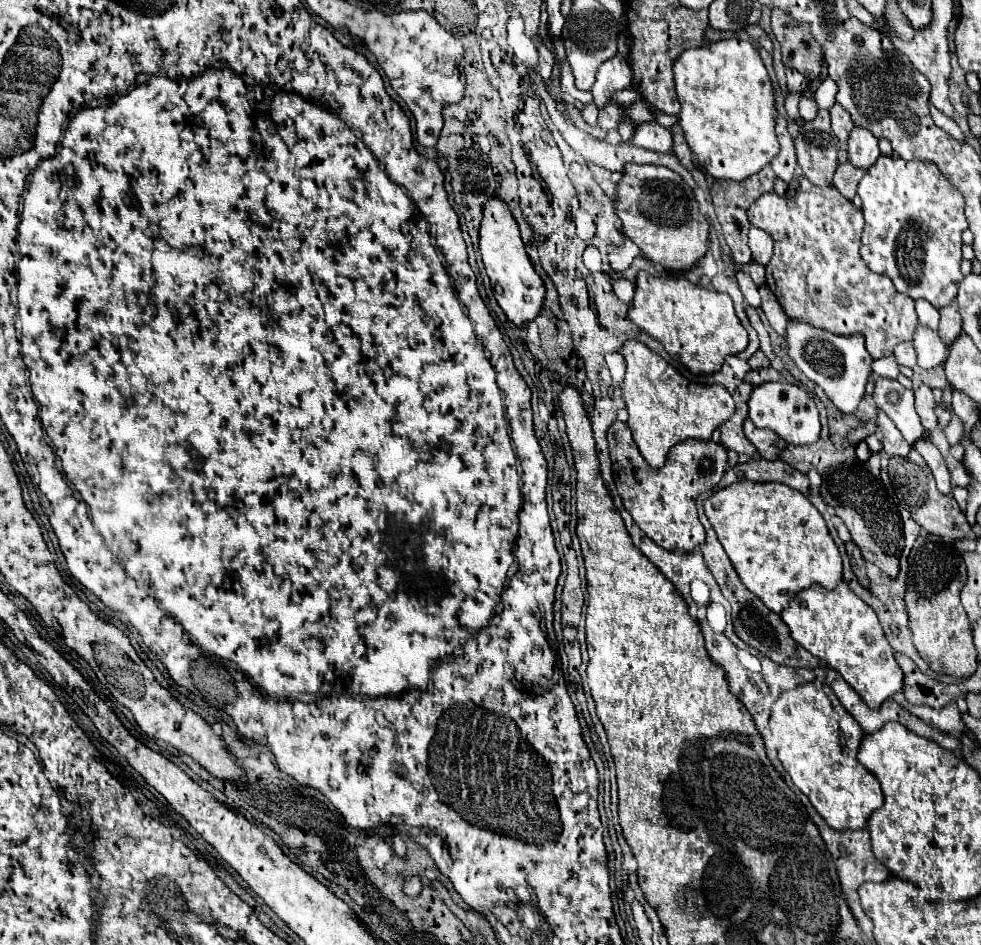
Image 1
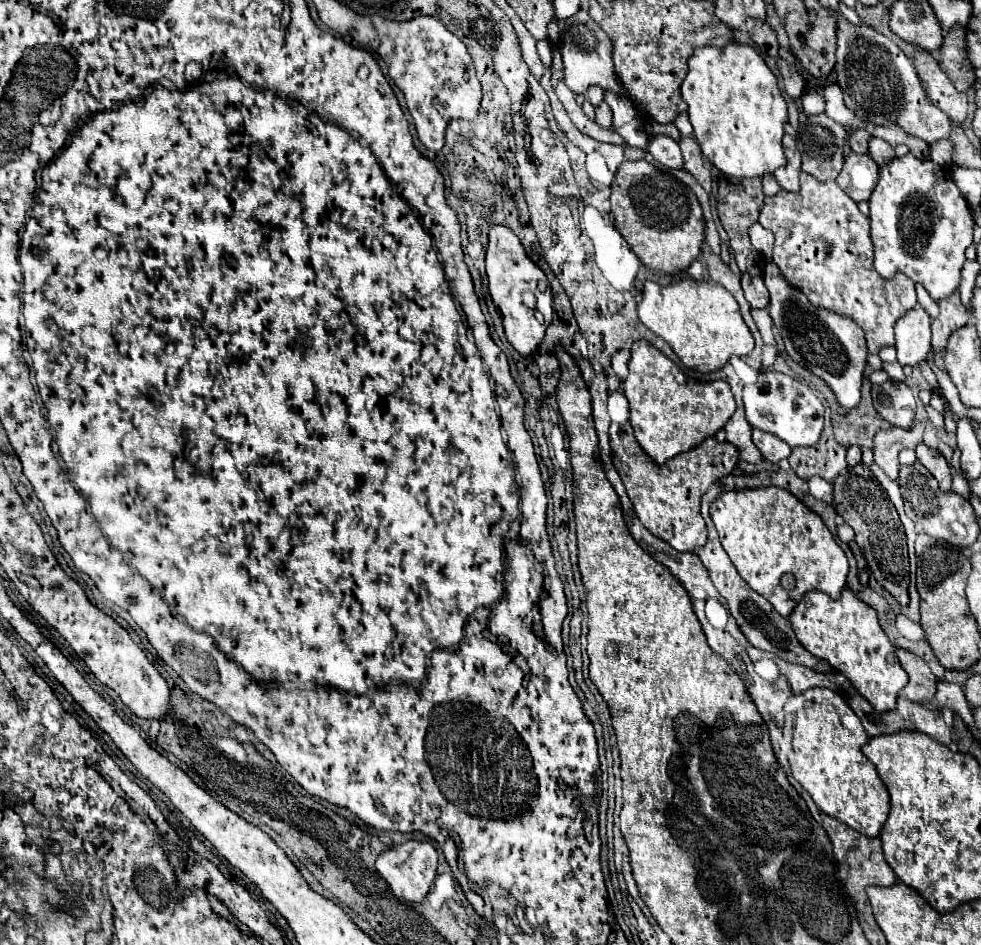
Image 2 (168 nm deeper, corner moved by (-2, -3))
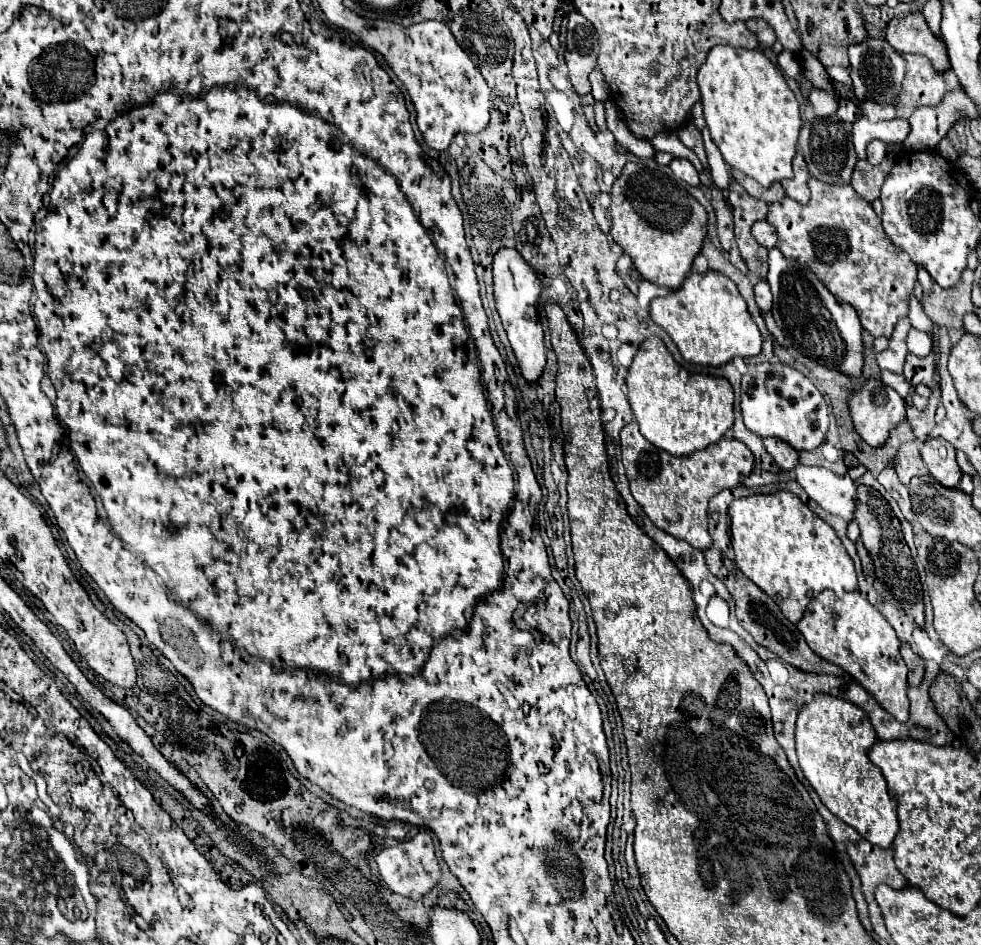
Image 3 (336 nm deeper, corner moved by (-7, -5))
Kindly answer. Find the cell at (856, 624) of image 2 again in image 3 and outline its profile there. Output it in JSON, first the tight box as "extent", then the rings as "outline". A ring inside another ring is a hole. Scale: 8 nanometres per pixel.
{"extent":[797,590,909,720],"outline":[[[825,590],[809,602],[797,628],[815,654],[847,670],[895,720],[909,720],[907,666],[899,654],[899,638],[887,618],[859,592],[837,598],[835,592]]]}

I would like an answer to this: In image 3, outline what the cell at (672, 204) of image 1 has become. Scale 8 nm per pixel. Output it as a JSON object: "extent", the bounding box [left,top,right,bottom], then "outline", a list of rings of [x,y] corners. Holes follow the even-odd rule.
{"extent":[611,164,707,290],"outline":[[[625,164],[621,176],[613,182],[611,188],[611,236],[623,248],[623,252],[633,260],[635,270],[641,278],[649,280],[655,286],[677,290],[683,278],[689,274],[693,258],[699,254],[701,244],[707,234],[707,212],[705,208],[677,182],[659,170],[649,170],[639,164]]]}

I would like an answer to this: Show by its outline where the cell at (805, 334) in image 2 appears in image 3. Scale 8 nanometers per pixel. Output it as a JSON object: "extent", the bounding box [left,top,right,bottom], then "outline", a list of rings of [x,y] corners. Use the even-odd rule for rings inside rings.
{"extent":[767,248,863,378],"outline":[[[779,248],[769,250],[767,282],[773,292],[773,318],[785,334],[791,334],[799,352],[817,364],[857,378],[863,366],[863,328],[855,308],[845,302],[841,304],[811,268],[795,264],[795,260],[787,260]]]}

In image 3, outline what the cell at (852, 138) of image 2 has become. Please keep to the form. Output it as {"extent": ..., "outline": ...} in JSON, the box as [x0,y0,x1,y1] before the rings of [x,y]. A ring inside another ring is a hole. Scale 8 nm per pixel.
{"extent":[867,140,887,164],"outline":[[[873,140],[869,146],[867,146],[867,162],[871,164],[879,164],[887,154],[887,144],[879,142],[879,140]]]}

